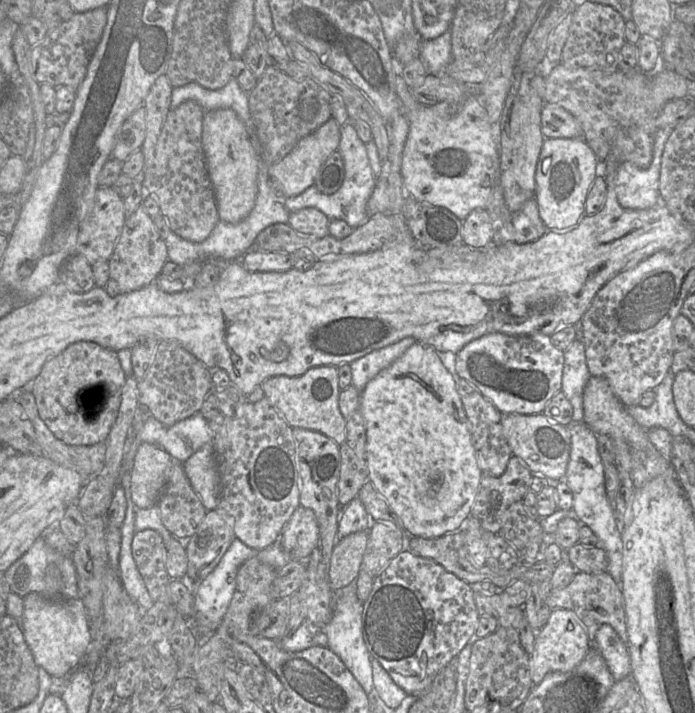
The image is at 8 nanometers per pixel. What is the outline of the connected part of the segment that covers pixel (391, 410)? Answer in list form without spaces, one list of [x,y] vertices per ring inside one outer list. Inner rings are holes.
[[[420,342],[411,345],[405,353],[389,367],[379,372],[371,379],[360,393],[359,410],[363,415],[366,426],[366,455],[368,480],[379,495],[385,499],[390,509],[398,517],[406,534],[410,537],[438,538],[445,534],[461,530],[464,521],[470,516],[470,511],[477,495],[482,472],[476,461],[475,450],[472,445],[469,421],[467,420],[460,396],[457,392],[452,375],[442,364],[435,349]]]

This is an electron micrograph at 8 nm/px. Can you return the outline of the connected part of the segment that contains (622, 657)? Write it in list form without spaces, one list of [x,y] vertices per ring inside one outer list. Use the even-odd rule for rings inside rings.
[[[602,624],[592,638],[592,645],[603,656],[615,682],[631,676],[630,657],[627,645],[608,624]]]

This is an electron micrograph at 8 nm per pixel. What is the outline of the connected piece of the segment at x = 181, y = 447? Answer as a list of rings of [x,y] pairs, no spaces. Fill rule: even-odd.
[[[197,412],[193,416],[181,420],[172,426],[165,426],[160,421],[158,421],[154,416],[150,416],[144,423],[142,430],[133,435],[133,427],[128,430],[128,436],[124,445],[124,460],[123,468],[130,472],[131,481],[131,471],[133,466],[133,461],[137,452],[139,445],[143,442],[159,445],[163,448],[175,461],[184,463],[190,456],[192,456],[198,449],[200,449],[205,444],[213,442],[210,428],[208,426],[208,421]]]

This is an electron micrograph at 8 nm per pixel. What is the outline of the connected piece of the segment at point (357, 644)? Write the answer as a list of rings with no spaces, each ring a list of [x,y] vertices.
[[[351,583],[340,591],[337,591],[334,598],[332,617],[323,627],[323,632],[328,639],[327,647],[340,658],[362,689],[369,696],[374,696],[371,667],[371,660],[373,658],[371,658],[365,646],[361,629],[362,605],[363,602],[359,600],[356,594],[355,583]]]

